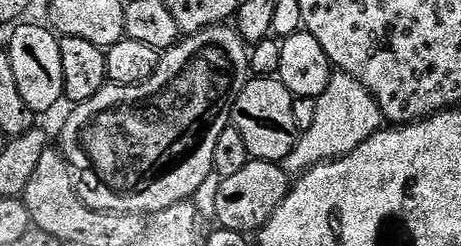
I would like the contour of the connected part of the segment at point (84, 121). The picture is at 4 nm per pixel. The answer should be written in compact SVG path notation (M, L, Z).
M228 23L213 24L193 36L185 36L178 40L175 47L170 48L158 59L157 68L151 74L151 78L138 84L106 83L105 87L99 90L99 94L95 94L95 98L76 105L72 109L73 113L66 118L65 125L61 128L59 151L64 154L65 161L73 169L76 179L79 181L77 192L81 195L81 201L91 210L134 214L154 214L165 211L168 207L175 206L176 203L192 201L199 186L206 181L209 174L214 172L215 146L218 145L220 135L223 134L225 128L230 127L233 103L237 101L238 92L243 90L245 81L250 79L249 53L250 49L236 27L230 26Z

